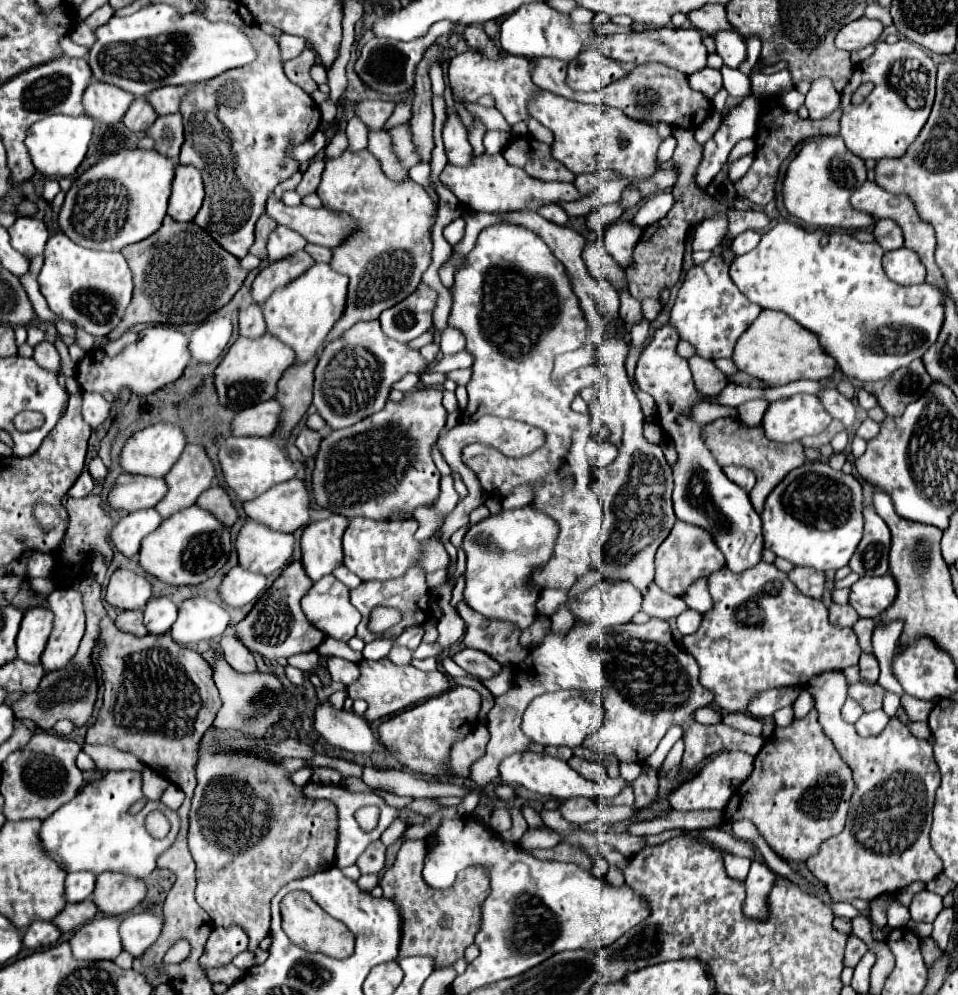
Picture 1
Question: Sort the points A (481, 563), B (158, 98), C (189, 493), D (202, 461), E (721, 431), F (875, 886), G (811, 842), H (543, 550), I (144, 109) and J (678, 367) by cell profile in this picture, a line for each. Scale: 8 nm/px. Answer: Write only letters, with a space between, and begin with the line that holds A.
A H
B
C D
E
F
G
I
J

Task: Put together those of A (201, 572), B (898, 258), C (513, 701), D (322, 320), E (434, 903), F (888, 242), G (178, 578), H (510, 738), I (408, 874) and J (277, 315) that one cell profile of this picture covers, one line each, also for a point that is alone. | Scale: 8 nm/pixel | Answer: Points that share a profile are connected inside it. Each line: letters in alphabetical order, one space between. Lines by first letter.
A G
B
C H
D J
E I
F

